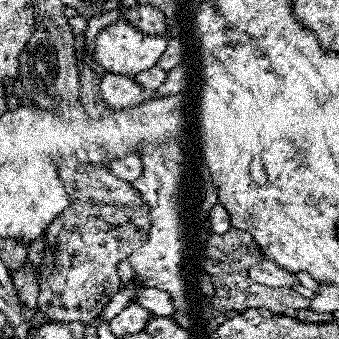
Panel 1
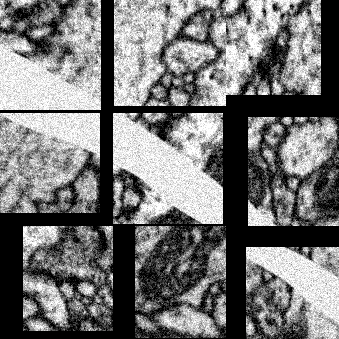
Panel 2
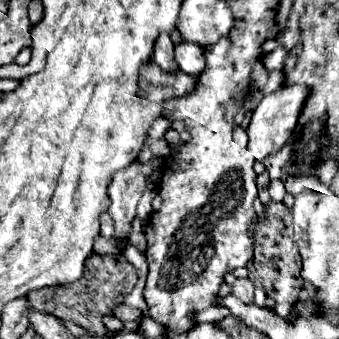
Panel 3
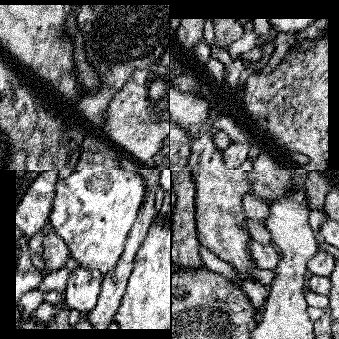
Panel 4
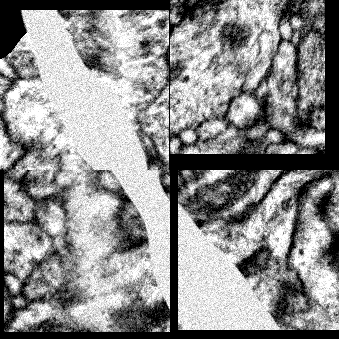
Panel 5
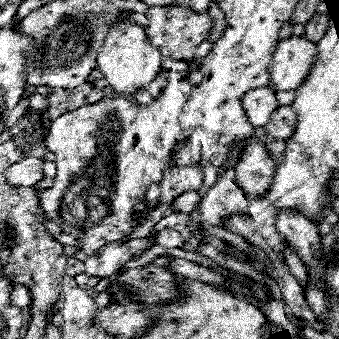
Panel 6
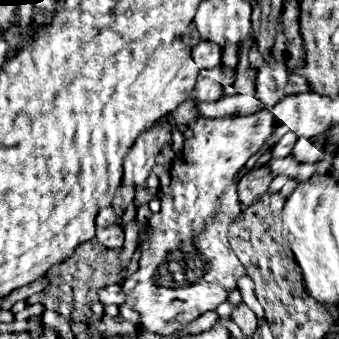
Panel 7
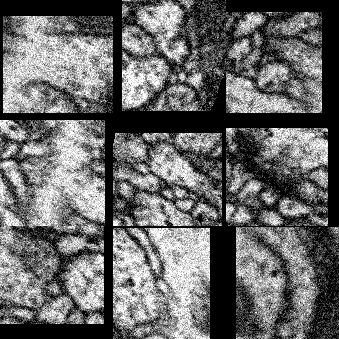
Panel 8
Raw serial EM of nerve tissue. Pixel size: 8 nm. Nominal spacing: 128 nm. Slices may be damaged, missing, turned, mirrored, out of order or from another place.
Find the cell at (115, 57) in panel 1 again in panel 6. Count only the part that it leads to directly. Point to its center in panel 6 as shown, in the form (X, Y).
(293, 58)

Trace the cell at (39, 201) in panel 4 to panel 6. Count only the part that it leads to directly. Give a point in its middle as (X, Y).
(107, 259)

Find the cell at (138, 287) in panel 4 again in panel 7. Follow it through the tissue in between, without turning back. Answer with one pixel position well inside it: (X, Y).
(319, 231)

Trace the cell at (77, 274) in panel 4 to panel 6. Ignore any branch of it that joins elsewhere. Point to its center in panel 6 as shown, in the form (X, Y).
(258, 104)

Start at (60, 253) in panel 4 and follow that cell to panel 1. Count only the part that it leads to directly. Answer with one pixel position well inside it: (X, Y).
(144, 17)

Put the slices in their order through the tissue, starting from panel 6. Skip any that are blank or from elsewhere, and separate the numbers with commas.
6, 2, 3, 7, 1, 5, 8, 4

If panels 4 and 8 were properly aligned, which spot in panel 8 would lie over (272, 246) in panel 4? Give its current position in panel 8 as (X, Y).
(228, 69)

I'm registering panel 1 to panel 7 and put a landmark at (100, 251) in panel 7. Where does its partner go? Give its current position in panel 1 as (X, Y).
(216, 242)

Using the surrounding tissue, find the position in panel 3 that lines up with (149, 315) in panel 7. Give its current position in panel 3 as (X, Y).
(165, 319)

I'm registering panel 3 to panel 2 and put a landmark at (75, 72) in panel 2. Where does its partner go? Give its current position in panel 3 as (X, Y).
(78, 118)

